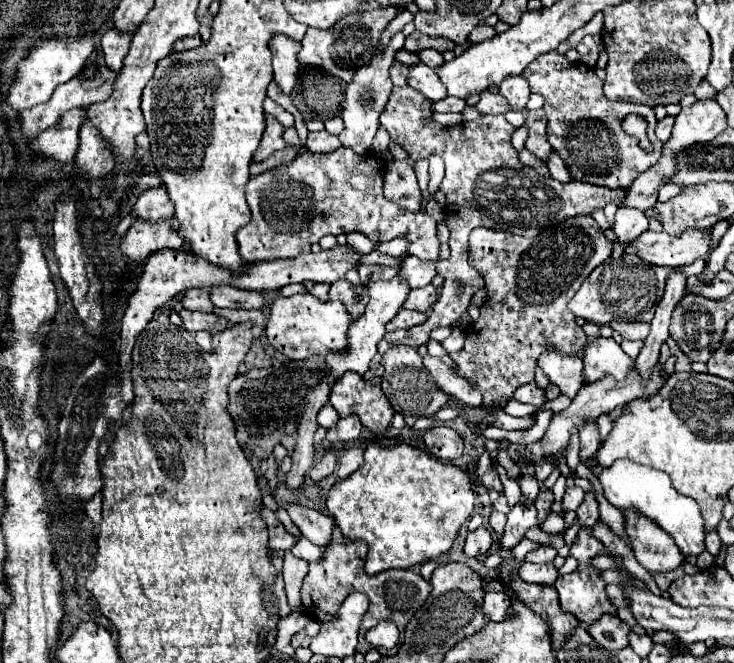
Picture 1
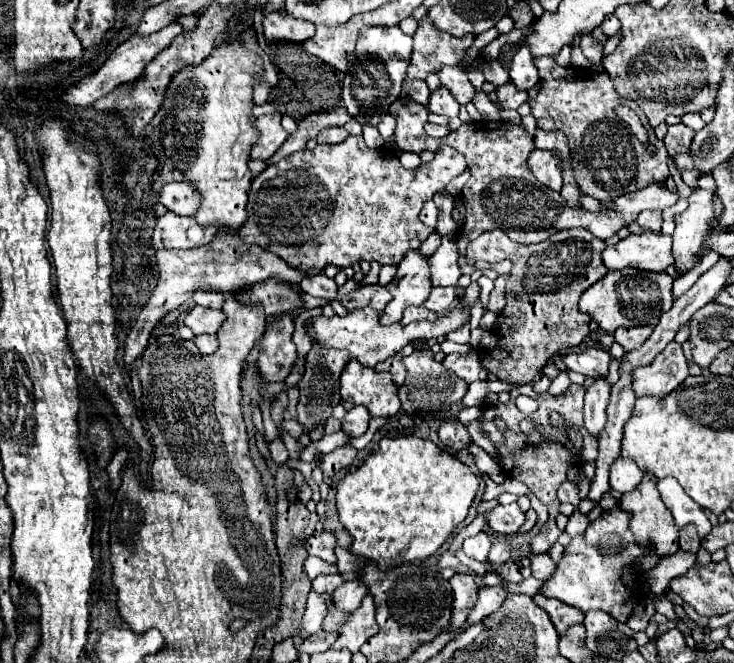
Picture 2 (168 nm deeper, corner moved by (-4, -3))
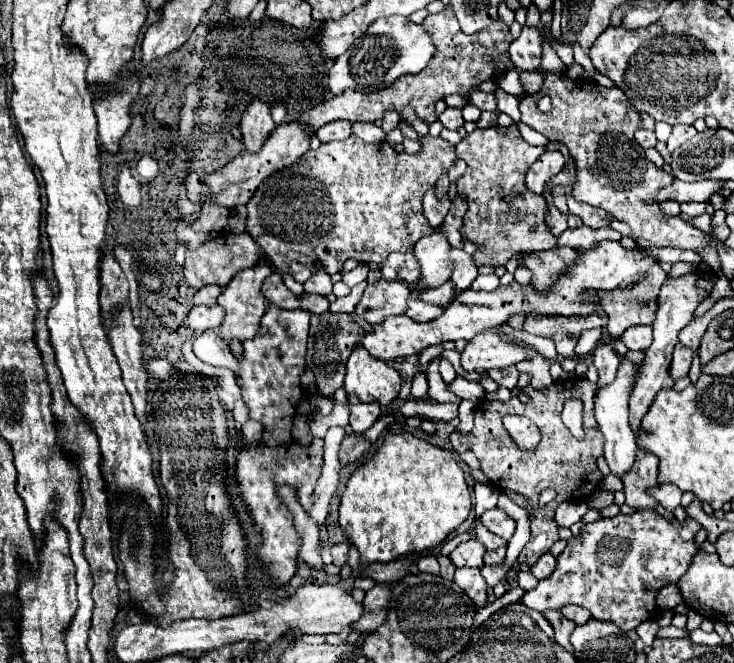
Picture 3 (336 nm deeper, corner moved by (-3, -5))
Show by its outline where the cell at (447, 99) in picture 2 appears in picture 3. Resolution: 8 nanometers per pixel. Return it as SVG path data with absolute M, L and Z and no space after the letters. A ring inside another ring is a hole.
M446 108L446 110L438 116L438 120L440 120L446 128L450 128L450 130L458 130L458 128L464 126L464 118L462 118L462 110L460 110L460 108Z

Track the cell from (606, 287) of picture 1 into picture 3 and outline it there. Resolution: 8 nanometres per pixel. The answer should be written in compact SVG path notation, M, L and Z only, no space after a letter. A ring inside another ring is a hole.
M656 262L642 282L636 282L632 288L600 292L602 310L608 314L608 326L612 338L620 338L626 328L636 324L650 324L656 312L656 296L662 282L668 274Z

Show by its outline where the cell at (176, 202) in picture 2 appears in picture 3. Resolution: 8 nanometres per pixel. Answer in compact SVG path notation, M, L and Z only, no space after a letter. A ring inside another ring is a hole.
M292 120L292 122L280 124L274 128L274 134L270 134L270 138L266 140L266 146L262 146L262 150L258 154L250 154L248 150L238 154L224 168L220 168L214 174L208 174L204 178L204 186L212 188L212 200L220 206L236 208L236 206L248 204L262 180L266 180L270 174L294 164L308 148L310 148L310 130L306 130L306 126L302 126L302 122Z

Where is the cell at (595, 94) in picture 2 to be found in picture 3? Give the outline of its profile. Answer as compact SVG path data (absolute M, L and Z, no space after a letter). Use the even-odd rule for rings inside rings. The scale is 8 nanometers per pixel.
M546 72L542 90L522 100L520 112L526 126L570 150L570 156L576 162L576 184L572 196L578 202L598 206L610 212L616 220L628 224L638 246L670 246L684 250L702 250L704 246L716 248L712 234L686 224L678 216L662 214L656 194L670 186L674 178L646 160L644 150L636 144L634 132L640 128L640 118L620 88L604 88L596 82L570 80L564 78L564 74L556 76ZM542 96L550 96L552 100L552 110L548 114L538 110L538 100Z

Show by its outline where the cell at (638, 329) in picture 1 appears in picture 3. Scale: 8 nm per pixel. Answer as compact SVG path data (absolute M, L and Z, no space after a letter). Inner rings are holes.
M634 326L628 328L620 338L630 350L646 350L652 342L652 328L650 326Z

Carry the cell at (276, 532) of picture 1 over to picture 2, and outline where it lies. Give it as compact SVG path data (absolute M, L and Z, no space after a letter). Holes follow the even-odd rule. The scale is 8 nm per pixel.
M315 532L313 536L307 538L307 544L305 544L305 550L311 554L311 556L317 556L329 564L335 564L335 554L333 554L333 546L335 546L335 536L331 532Z

